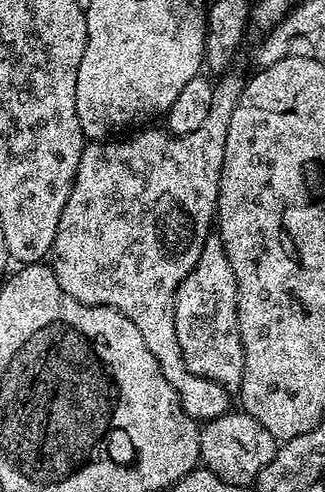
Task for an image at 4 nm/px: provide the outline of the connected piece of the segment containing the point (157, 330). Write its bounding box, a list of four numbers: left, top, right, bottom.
[50,71,245,423]

